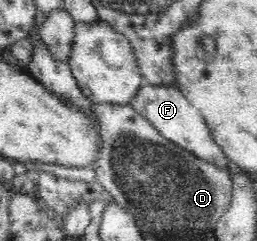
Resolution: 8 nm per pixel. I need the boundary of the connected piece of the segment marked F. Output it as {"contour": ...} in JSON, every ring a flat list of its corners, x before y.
{"contour":[[143,83,139,86,135,96,131,98,130,105,137,115,145,118,161,135,175,142,181,148,185,148,211,163,223,165,225,169,233,169,232,163,226,157,223,149,211,138,211,132,205,124,203,116,176,86,161,87]]}

